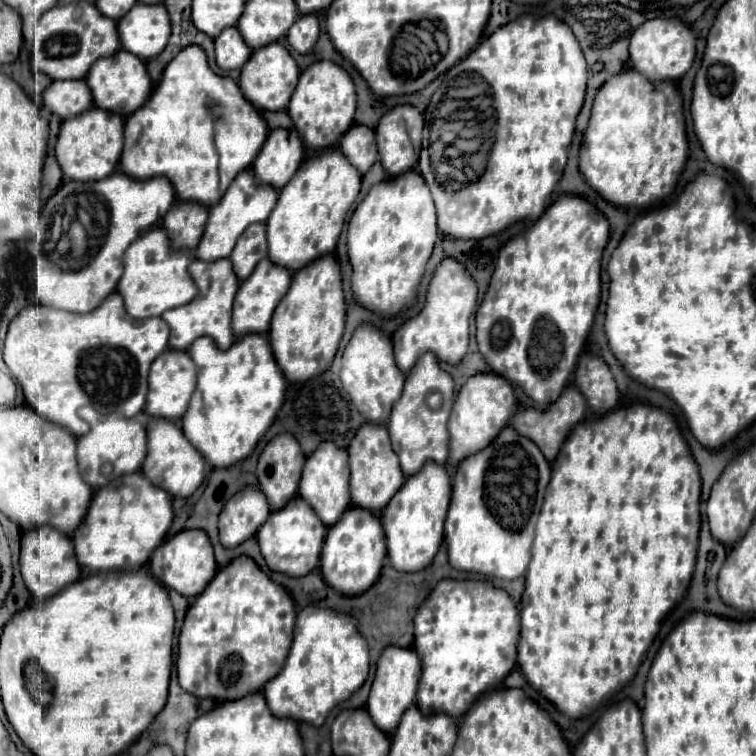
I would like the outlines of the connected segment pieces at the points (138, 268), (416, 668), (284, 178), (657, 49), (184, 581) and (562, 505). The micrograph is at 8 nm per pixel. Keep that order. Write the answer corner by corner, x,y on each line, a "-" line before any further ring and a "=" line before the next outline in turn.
157,227
157,231
147,231
141,239
133,241
125,251
123,275
117,283
117,291
125,301
125,311
133,319
149,319
191,303
197,297
197,287
187,271
191,261
193,251
169,251
169,235
165,235
163,227
=
389,645
389,647
385,647
385,651
381,651
381,655
377,659
373,687
371,687
371,693
367,699
367,711
381,731
385,731
385,733
395,731
403,711
415,701
419,677
421,677
421,661
417,659
417,653
413,649
=
279,127
269,133
263,149
253,163
253,173
259,183
269,183
275,185
275,189
281,189
297,171
301,159
303,141
297,131
=
677,17
649,19
649,21
641,23
641,27
637,27
637,31
633,31
629,55
631,55
633,69
637,69
647,79
651,79
651,81
661,81
661,79
677,81
687,73
687,69
691,67
691,63
695,59
695,35
=
183,529
177,535
169,537
157,551
151,555
151,573
165,583
169,589
179,591
185,597
197,597
207,583
213,579
217,563
213,557
213,545
205,531
201,529
=
629,405
629,407
617,407
605,415
605,419
593,417
593,421
581,421
573,431
569,433
569,439
565,439
557,459
553,461
553,473
547,487
545,503
537,521
535,541
531,549
531,563
525,573
525,593
521,597
521,637
517,647
517,665
525,679
537,689
543,697
553,701
557,709
561,709
567,717
583,717
593,707
601,705
605,699
609,699
617,689
621,689
627,681
633,679
637,673
637,667
655,639
661,619
665,613
685,595
693,569
695,569
695,555
697,555
697,539
699,539
699,527
701,527
701,513
699,513
699,501
701,501
701,477
699,467
689,451
689,445
679,433
679,427
675,419
653,405

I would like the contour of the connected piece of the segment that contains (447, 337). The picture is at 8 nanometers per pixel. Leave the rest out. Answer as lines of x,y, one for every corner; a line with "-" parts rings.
445,259
437,271
433,271
433,277
427,287
425,305
423,309
413,317
407,319
395,333
393,333
393,347
395,347
395,359
403,373
407,373
419,355
425,351
433,351
441,361
459,363
469,347
469,319
473,315
473,309
477,305
477,283
461,271
461,263
453,263
453,259

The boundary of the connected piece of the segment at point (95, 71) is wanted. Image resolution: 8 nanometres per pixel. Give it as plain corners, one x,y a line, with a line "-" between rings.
125,49
117,51
117,55
109,55
109,59
97,59
85,81
89,83
97,107
119,113
123,117
129,117
133,111
137,111
149,99
153,87
149,73
145,71
145,61
137,59
137,55
129,55

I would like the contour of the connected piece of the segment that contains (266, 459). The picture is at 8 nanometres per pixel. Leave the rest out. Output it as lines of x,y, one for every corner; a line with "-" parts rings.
275,435
259,455
257,479
259,489
267,495
271,509
281,509
297,491
305,453
293,435

